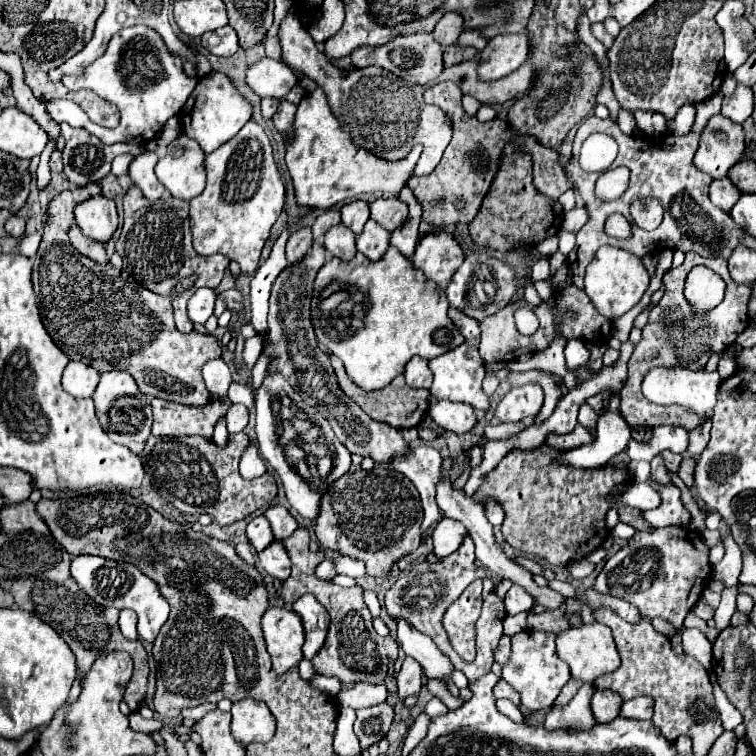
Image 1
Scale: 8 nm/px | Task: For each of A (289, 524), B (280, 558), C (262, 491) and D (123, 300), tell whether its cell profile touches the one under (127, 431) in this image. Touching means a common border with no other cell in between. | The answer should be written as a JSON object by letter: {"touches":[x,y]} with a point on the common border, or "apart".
{"A":"apart","B":"apart","C":{"touches":[145,444]},"D":{"touches":[131,377]}}

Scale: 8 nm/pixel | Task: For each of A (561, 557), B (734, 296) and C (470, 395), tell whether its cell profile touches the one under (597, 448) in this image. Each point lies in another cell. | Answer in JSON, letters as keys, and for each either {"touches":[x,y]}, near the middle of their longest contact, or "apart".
{"A":{"touches":[573,466]},"B":{"touches":[625,418]},"C":"apart"}

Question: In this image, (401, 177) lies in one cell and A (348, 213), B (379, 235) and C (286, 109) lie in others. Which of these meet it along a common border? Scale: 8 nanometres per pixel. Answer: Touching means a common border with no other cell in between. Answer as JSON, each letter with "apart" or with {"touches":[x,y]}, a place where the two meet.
{"A":{"touches":[350,200]},"B":"apart","C":{"touches":[293,122]}}

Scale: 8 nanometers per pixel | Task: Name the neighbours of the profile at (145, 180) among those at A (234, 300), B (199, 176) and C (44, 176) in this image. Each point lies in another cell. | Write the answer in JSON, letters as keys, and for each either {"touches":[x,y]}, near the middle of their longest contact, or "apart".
{"A":"apart","B":{"touches":[157,176]},"C":"apart"}

